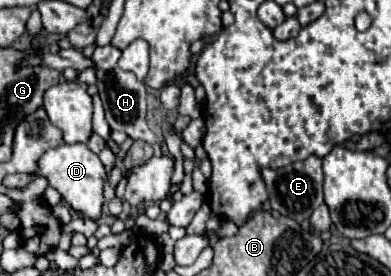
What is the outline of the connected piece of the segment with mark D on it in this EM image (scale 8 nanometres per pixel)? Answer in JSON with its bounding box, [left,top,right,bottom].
[37,144,105,220]

